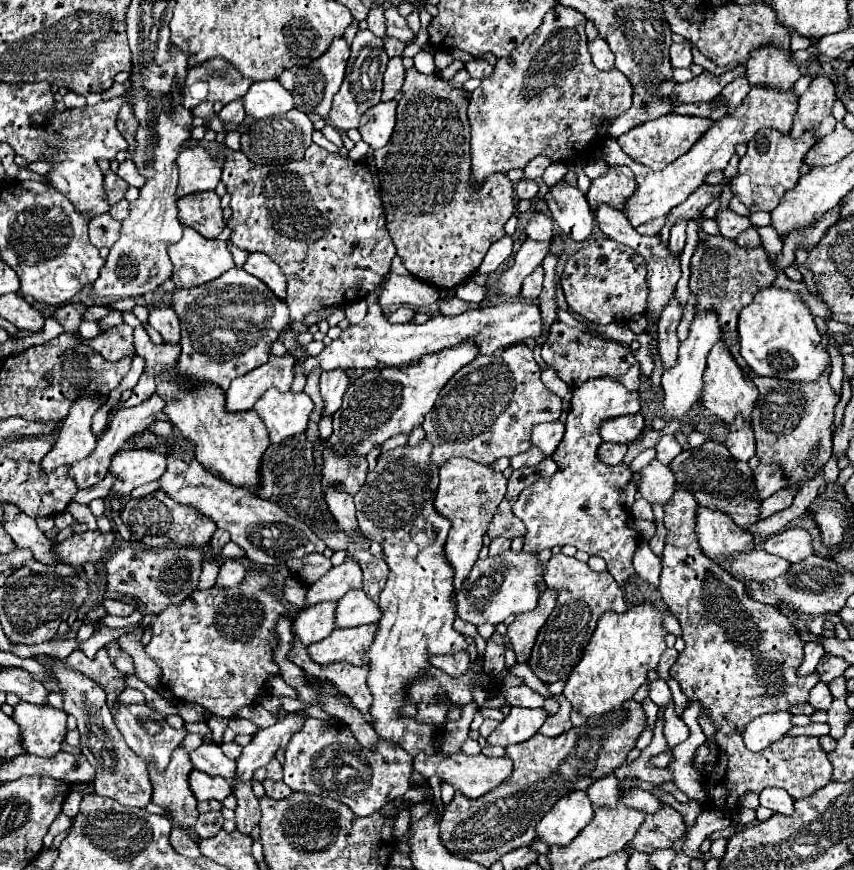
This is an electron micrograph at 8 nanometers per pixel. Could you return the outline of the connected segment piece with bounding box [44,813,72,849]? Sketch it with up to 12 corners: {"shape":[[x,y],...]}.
{"shape":[[64,813],[56,817],[50,825],[44,847],[50,849],[54,837],[72,825],[72,819]]}

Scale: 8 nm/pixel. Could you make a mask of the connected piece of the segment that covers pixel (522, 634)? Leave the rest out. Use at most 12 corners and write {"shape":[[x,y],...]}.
{"shape":[[546,589],[534,611],[508,625],[518,663],[530,659],[536,635],[556,605]]}

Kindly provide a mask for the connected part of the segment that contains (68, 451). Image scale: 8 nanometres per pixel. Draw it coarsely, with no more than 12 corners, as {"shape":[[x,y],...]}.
{"shape":[[98,395],[76,399],[42,461],[46,473],[76,463],[96,447]]}

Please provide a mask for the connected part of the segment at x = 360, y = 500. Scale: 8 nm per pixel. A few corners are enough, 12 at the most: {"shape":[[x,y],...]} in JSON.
{"shape":[[432,445],[378,457],[354,495],[390,567],[368,651],[374,729],[434,753],[406,689],[454,631]]}

